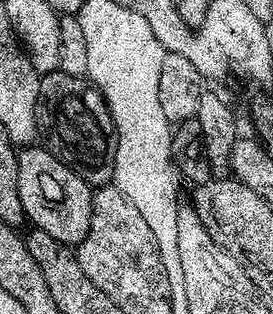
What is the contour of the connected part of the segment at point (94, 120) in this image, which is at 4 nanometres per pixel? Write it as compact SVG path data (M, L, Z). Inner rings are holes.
M58 71L44 73L39 78L37 129L42 144L65 167L69 167L92 187L102 187L111 181L116 169L117 139L115 124L99 90L87 77L74 77Z

